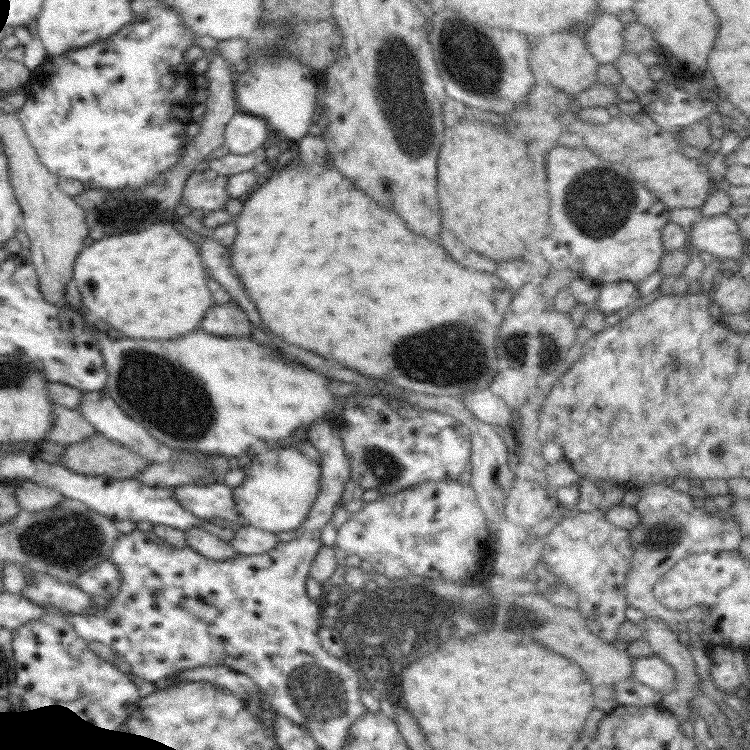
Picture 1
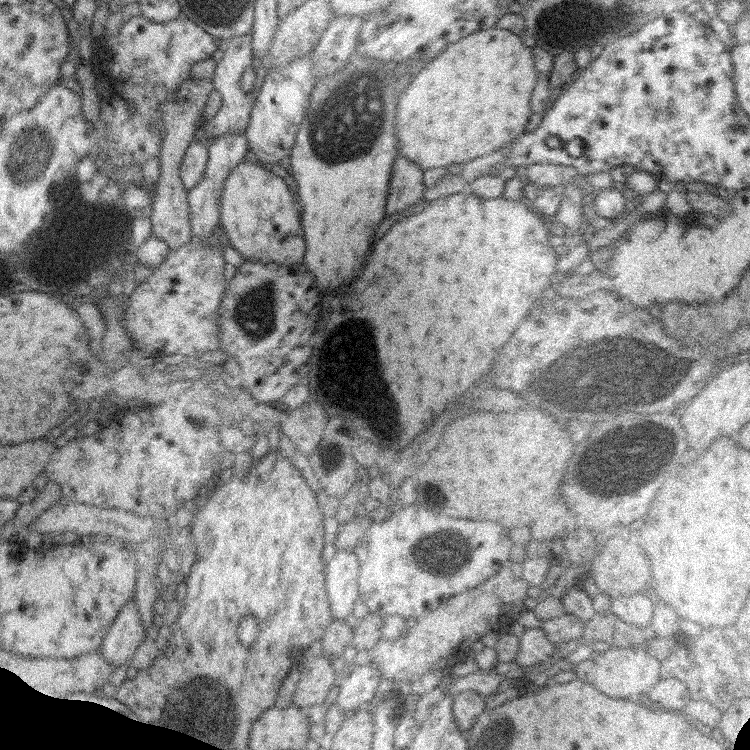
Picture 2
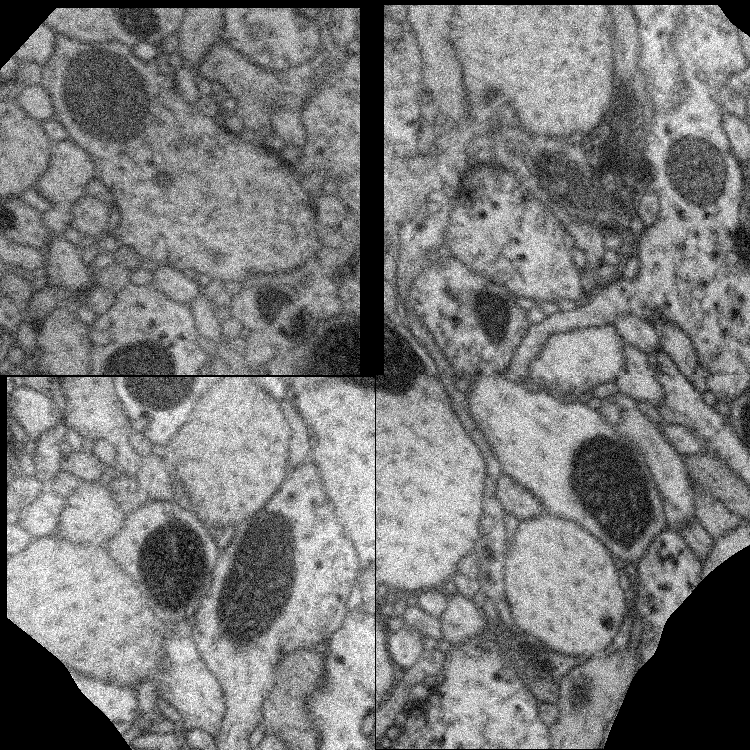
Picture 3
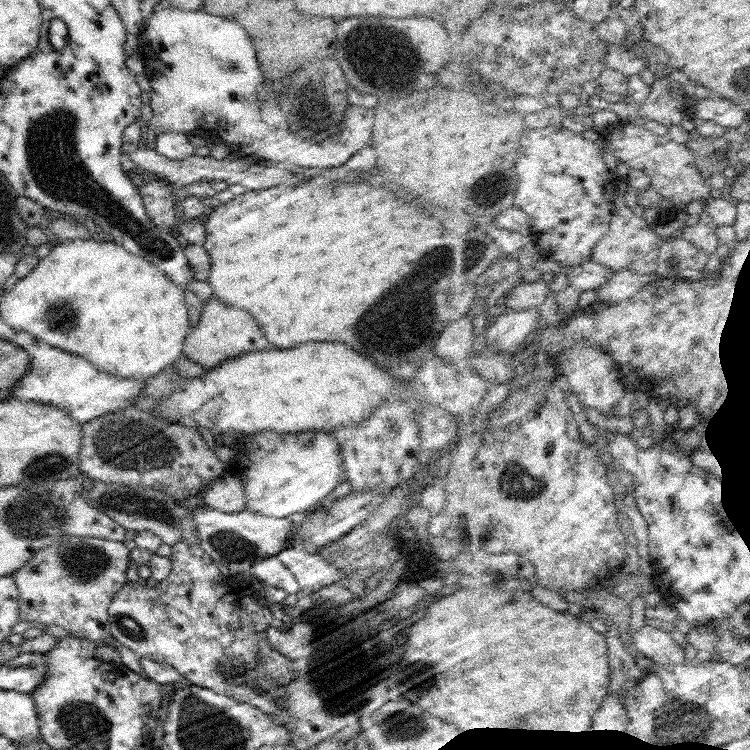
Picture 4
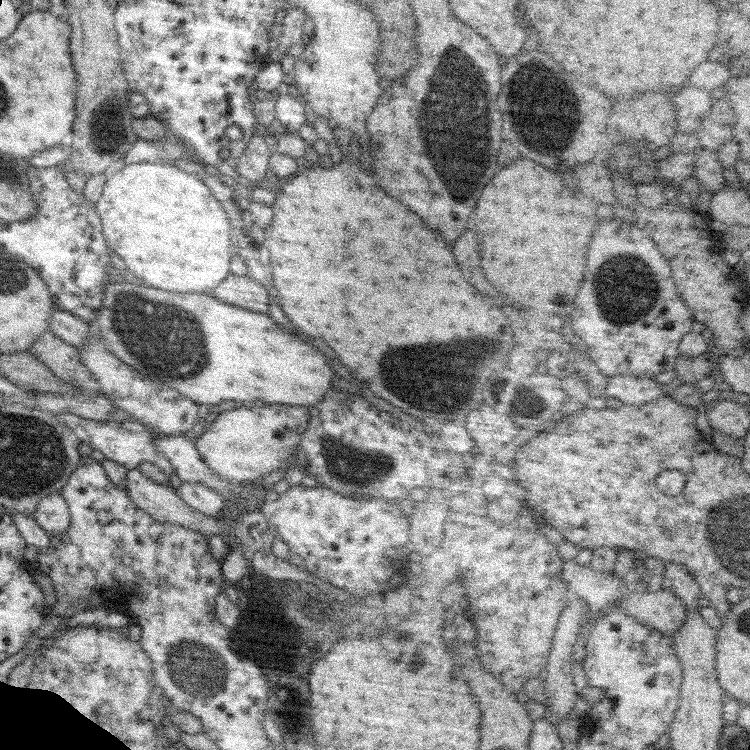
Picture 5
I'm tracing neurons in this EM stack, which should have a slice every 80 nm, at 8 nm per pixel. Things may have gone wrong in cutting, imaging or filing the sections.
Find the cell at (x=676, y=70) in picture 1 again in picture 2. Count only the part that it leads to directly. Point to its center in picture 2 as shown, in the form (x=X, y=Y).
(x=619, y=673)

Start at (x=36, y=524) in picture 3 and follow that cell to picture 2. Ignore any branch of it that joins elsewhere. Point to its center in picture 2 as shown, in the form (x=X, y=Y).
(x=635, y=611)

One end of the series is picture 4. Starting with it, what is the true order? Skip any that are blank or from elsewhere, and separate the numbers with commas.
4, 2, 5, 3, 1

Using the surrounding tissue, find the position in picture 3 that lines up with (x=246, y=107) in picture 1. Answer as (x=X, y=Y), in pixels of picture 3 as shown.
(x=392, y=669)

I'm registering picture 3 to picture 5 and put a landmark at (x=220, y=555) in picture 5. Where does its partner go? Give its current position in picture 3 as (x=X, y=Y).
(x=635, y=266)

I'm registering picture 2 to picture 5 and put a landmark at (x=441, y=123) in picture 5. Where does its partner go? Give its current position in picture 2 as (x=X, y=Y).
(x=611, y=360)

